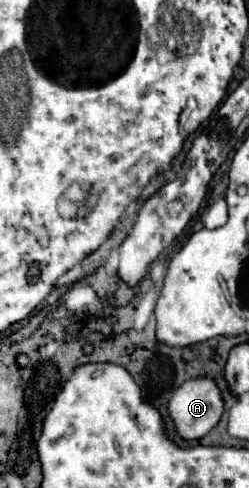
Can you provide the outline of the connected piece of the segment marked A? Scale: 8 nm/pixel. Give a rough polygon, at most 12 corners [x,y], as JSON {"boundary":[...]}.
{"boundary":[[212,377],[184,381],[168,403],[184,439],[204,437],[222,417]]}

